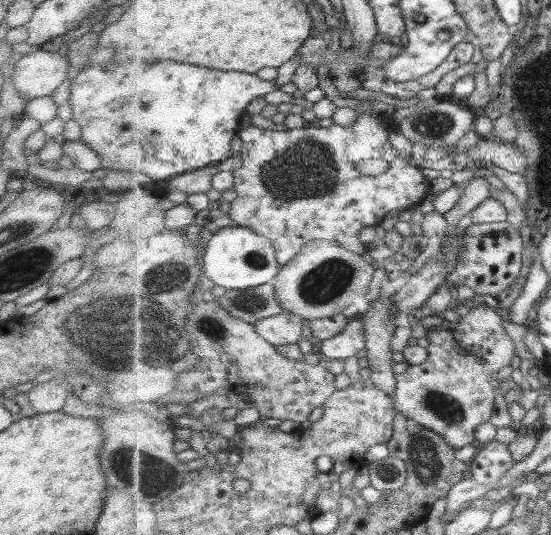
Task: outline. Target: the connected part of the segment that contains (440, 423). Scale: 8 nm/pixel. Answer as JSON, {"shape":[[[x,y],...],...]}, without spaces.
{"shape":[[[483,306],[466,310],[454,329],[449,325],[431,327],[427,335],[430,338],[429,359],[423,364],[410,365],[406,372],[397,374],[398,386],[394,403],[398,411],[409,420],[413,419],[421,426],[441,434],[453,448],[463,449],[467,445],[473,445],[477,441],[479,425],[489,423],[497,411],[498,386],[495,386],[493,375],[509,367],[519,355],[519,342],[511,337],[506,328],[508,318],[507,312]]]}

